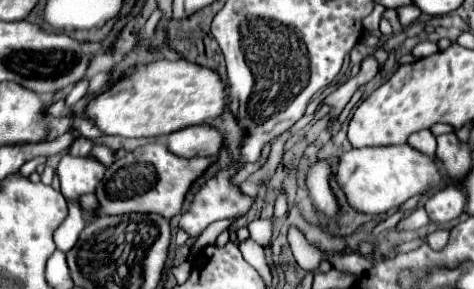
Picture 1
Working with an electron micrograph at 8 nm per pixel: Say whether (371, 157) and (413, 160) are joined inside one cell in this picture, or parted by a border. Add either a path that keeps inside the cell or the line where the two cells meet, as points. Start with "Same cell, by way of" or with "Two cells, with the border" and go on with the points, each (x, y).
Same cell, by way of (392, 154)

